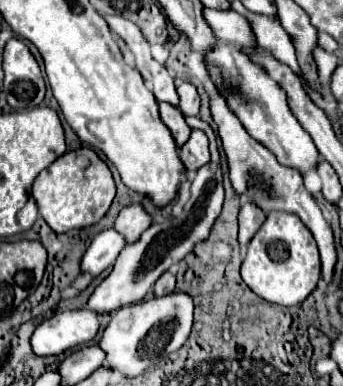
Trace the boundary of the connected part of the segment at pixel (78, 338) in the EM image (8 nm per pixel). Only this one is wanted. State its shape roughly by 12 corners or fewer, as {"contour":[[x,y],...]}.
{"contour":[[62,311],[36,327],[36,355],[92,341],[98,313]]}

